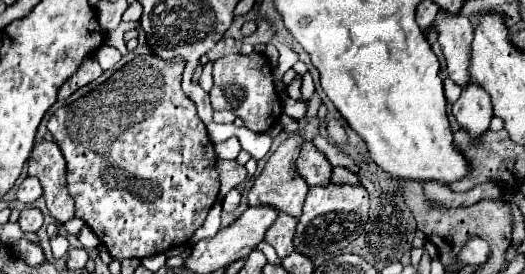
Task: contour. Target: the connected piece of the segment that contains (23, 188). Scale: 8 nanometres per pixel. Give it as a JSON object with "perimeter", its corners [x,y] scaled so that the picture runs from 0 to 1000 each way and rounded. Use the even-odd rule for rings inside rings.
{"perimeter":[[[50,646],[38,675],[34,675],[34,704],[30,704],[30,726],[42,741],[42,748],[61,748],[69,726],[80,719],[80,675],[69,646]]]}

